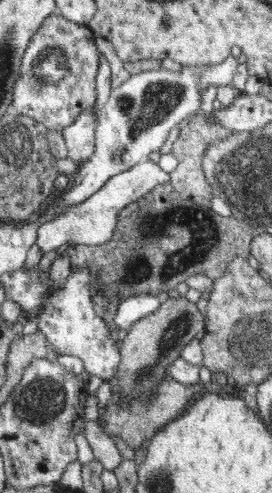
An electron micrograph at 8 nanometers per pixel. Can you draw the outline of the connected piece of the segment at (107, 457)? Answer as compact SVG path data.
M84 420L83 427L88 443L93 450L93 458L96 459L103 468L113 471L123 459L118 451L118 447L112 438L102 431L97 420Z

